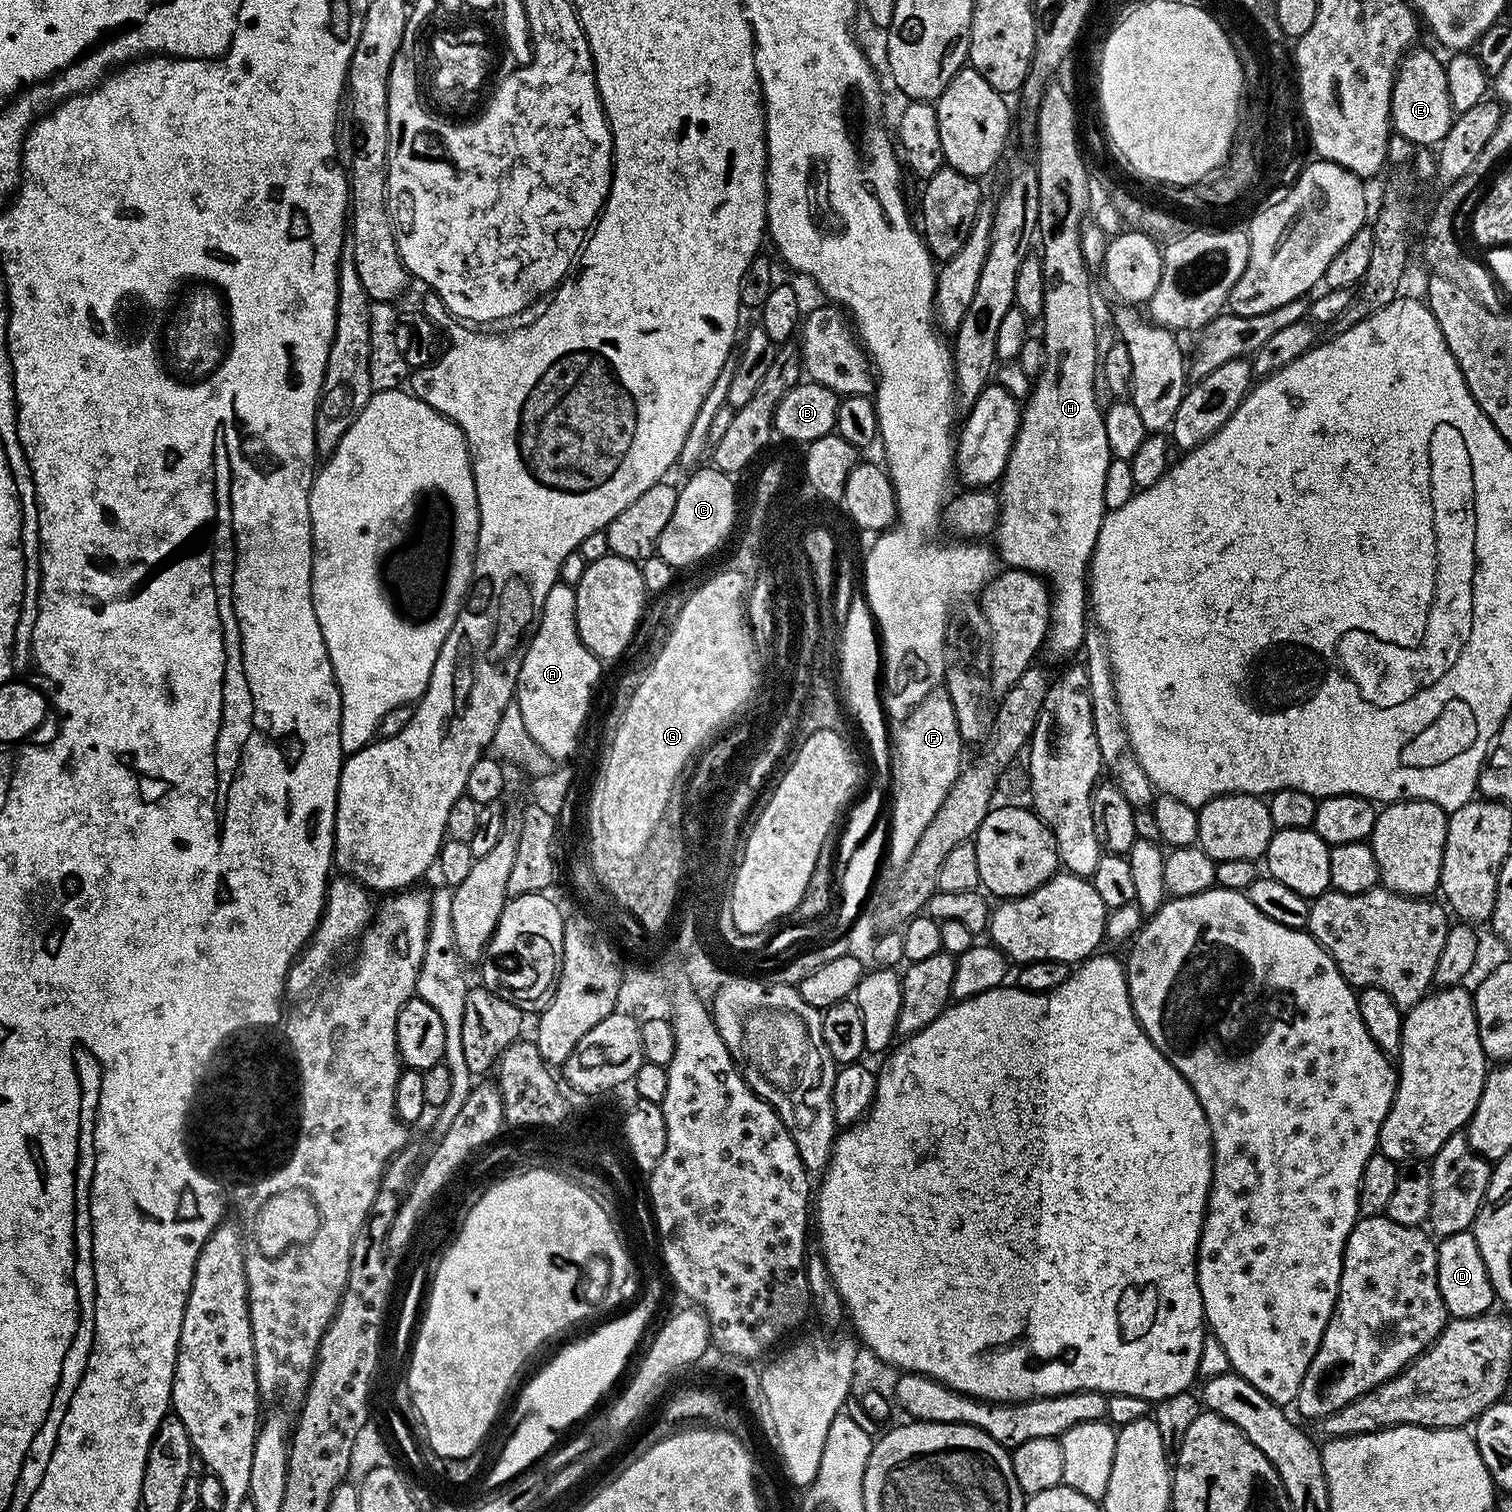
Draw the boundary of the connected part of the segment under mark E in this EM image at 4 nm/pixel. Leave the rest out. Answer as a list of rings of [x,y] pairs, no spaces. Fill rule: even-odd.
[[[1413,51],[1401,63],[1396,83],[1392,86],[1392,126],[1395,135],[1410,138],[1410,142],[1414,142],[1417,146],[1424,146],[1424,144],[1436,146],[1446,138],[1454,119],[1448,79],[1446,78],[1446,67],[1441,61],[1440,64],[1436,61],[1436,56],[1432,52],[1415,52]]]

